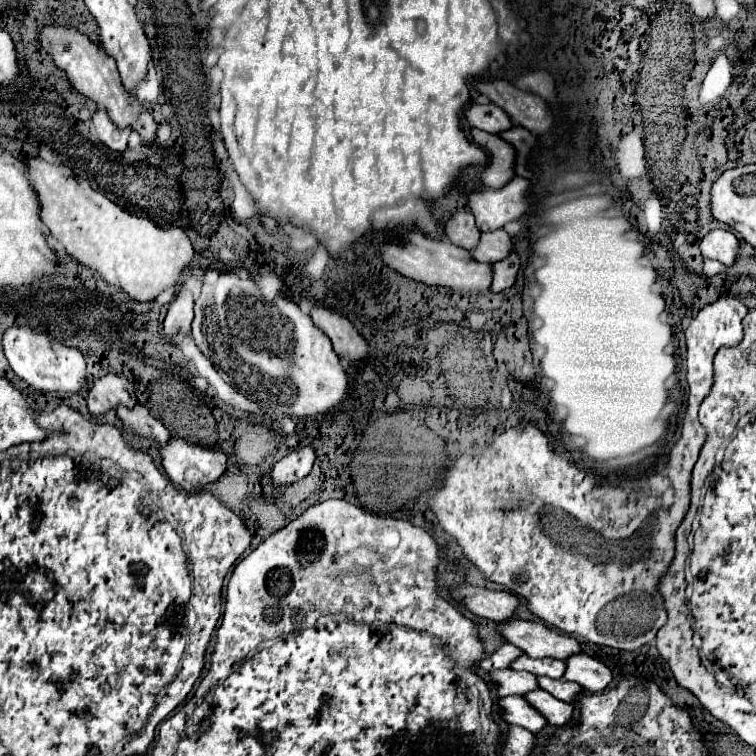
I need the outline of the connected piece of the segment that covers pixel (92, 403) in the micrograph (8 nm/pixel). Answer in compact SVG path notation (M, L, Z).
M108 373L92 383L92 387L88 389L86 401L88 401L90 415L100 417L102 413L106 413L106 409L112 409L118 405L134 407L136 395L134 395L134 389L126 377Z

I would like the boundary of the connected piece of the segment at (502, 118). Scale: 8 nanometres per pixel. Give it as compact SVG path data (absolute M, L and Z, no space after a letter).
M472 103L466 111L466 121L470 127L488 131L488 133L500 133L512 127L512 121L508 115L494 103Z

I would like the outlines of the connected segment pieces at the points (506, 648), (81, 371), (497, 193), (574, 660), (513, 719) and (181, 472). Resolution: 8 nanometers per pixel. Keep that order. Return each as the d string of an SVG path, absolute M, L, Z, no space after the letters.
M504 643L504 645L500 645L492 655L484 657L478 665L480 665L480 669L484 669L484 671L508 669L510 663L512 663L516 657L520 657L520 655L522 655L522 651L520 651L518 647L514 647L514 645L510 645L510 643Z
M14 325L4 331L4 353L12 371L38 391L78 393L86 383L86 361L76 347L66 347L52 341L46 333L34 331L28 325Z
M512 177L500 189L482 189L468 195L468 207L480 231L496 231L528 211L528 179Z
M576 653L566 659L564 679L578 683L592 693L600 693L610 685L612 673L606 665L588 657L586 653Z
M502 697L498 699L498 707L502 709L502 719L510 725L520 725L532 733L538 733L540 729L544 729L548 723L542 715L538 715L538 711L534 707L530 707L524 699L520 697Z
M170 437L166 445L158 445L162 467L172 479L188 493L194 493L208 483L220 479L226 471L226 455L218 449L186 443L184 439Z

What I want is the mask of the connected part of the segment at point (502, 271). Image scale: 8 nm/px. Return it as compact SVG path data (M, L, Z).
M510 253L506 259L492 263L492 293L500 293L506 291L514 285L516 281L516 273L520 269L520 259L516 253Z

